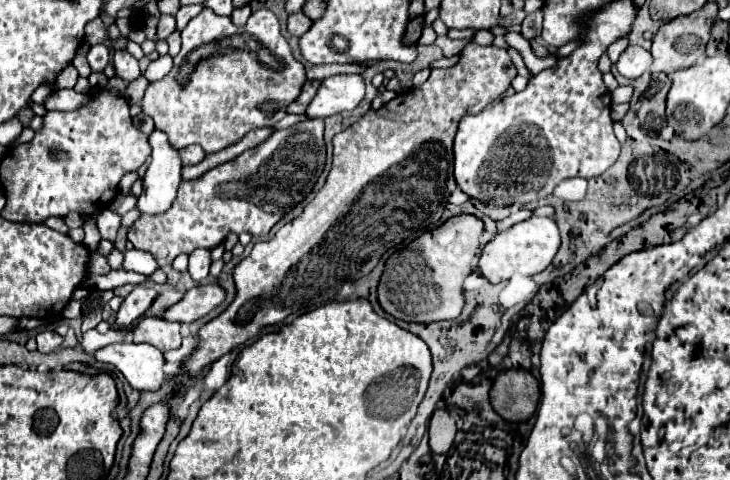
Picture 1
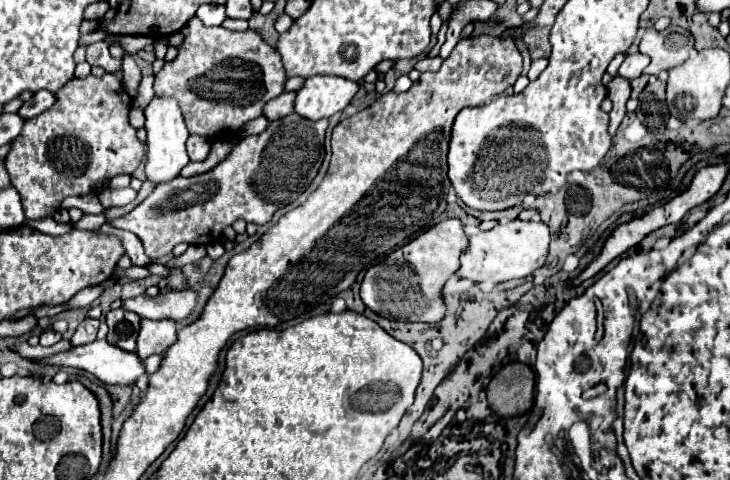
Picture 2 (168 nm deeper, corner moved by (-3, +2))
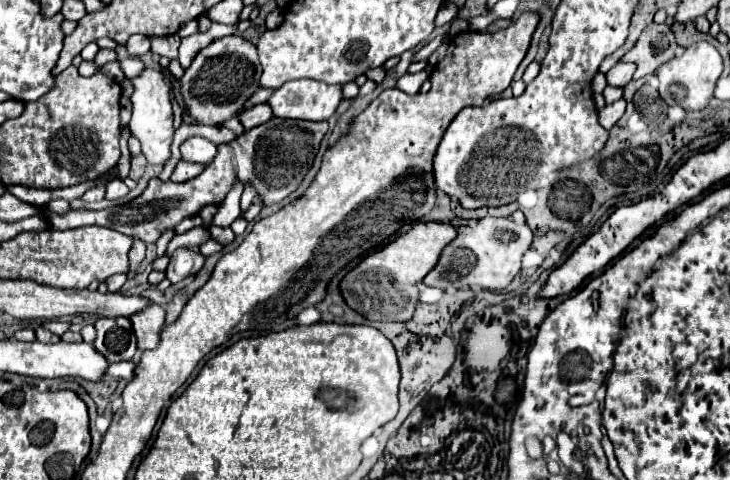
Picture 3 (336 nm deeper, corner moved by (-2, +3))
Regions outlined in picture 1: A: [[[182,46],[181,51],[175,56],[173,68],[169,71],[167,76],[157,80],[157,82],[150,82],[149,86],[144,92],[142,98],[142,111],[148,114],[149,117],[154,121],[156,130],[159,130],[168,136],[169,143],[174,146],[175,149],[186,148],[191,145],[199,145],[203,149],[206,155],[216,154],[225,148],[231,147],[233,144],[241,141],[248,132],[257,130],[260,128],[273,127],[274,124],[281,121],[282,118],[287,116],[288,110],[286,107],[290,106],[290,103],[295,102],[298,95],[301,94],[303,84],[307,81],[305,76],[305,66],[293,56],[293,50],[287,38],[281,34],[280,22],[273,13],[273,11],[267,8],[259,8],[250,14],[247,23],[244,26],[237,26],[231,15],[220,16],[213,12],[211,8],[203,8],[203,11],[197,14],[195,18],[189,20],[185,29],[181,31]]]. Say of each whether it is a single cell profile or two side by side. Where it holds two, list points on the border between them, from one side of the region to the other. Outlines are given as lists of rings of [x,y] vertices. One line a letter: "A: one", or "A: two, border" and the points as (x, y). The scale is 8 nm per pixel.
A: one

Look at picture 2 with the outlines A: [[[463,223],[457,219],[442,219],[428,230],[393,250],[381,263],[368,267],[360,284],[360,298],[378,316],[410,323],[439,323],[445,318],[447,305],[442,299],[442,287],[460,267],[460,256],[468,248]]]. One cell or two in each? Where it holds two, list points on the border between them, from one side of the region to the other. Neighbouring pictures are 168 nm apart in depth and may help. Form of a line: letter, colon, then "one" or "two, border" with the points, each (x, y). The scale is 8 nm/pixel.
A: one

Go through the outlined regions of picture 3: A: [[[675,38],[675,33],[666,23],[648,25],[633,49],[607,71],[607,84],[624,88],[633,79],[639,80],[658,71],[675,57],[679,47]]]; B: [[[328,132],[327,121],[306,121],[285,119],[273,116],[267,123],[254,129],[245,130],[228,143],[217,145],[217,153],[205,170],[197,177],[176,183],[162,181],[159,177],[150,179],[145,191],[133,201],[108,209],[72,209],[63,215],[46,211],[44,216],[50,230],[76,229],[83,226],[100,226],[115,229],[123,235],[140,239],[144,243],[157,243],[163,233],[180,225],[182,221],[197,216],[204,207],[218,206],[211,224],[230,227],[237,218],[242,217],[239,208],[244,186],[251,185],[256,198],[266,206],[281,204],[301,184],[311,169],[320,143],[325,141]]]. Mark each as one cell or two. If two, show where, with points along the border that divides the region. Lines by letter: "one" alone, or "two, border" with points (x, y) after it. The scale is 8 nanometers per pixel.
A: two, border (621, 60), (632, 61), (635, 64), (636, 68), (632, 74), (633, 78)
B: two, border (244, 185), (237, 181), (230, 188), (220, 206)

